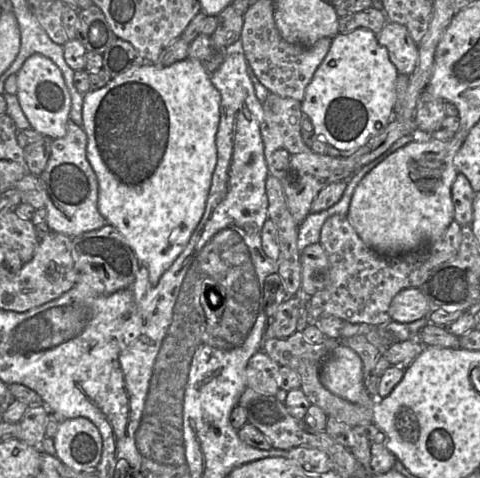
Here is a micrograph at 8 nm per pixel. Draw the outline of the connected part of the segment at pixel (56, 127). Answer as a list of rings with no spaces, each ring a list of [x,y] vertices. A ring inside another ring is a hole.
[[[34,53],[26,59],[16,75],[16,96],[31,128],[52,140],[63,138],[70,119],[71,96],[61,70],[46,56]]]

